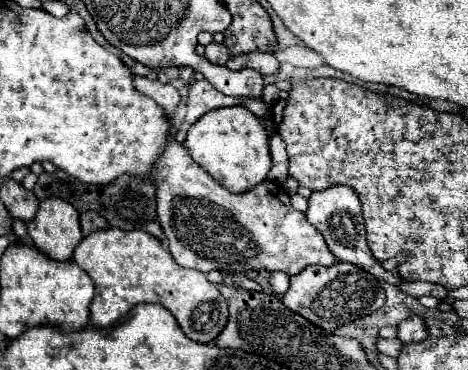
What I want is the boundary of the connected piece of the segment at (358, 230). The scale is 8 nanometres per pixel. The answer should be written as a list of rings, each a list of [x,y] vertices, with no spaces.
[[[332,186],[332,188],[326,188],[326,190],[320,190],[320,192],[312,192],[310,196],[310,206],[308,206],[308,212],[306,212],[306,218],[312,226],[316,226],[328,248],[332,250],[332,254],[336,256],[336,260],[344,260],[344,262],[350,262],[350,264],[356,264],[358,268],[370,272],[372,276],[376,276],[378,280],[386,280],[388,284],[400,288],[400,284],[404,282],[398,274],[392,274],[392,272],[386,272],[380,262],[372,256],[368,244],[366,244],[366,230],[364,230],[364,218],[362,218],[362,208],[360,208],[360,200],[356,196],[356,192],[352,192],[352,188],[348,186]]]

